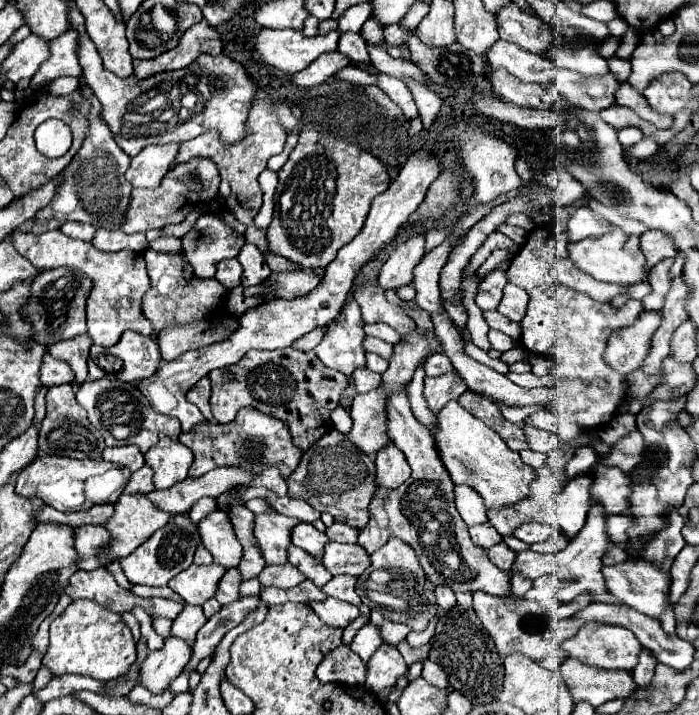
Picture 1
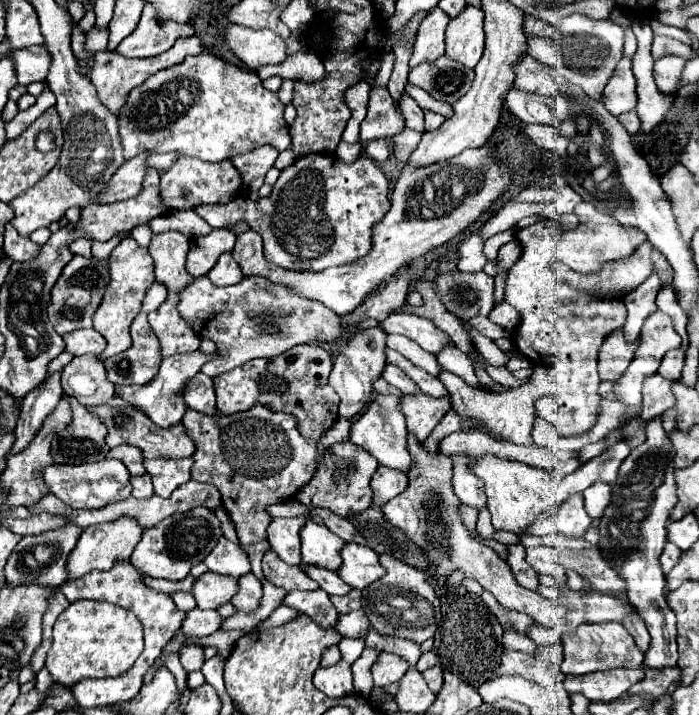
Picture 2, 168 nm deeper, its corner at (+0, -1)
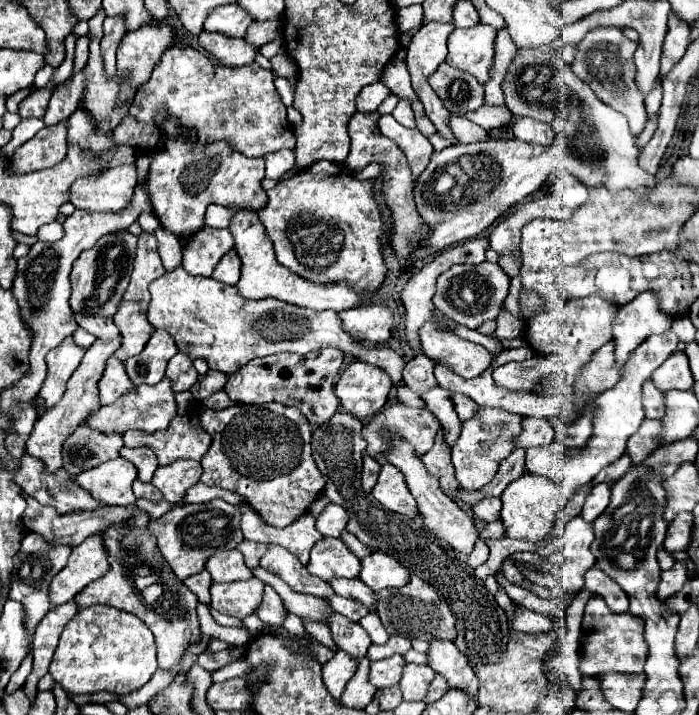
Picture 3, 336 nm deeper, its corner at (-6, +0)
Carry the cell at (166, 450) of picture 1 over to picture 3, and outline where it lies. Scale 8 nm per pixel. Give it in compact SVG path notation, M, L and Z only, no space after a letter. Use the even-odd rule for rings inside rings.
M179 459L179 461L173 461L171 465L157 467L151 483L163 493L167 501L181 505L183 493L191 485L195 485L199 477L201 477L201 465L197 461Z

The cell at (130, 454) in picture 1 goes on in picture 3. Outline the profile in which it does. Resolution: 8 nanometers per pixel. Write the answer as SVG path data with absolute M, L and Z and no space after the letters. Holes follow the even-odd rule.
M123 447L123 449L119 449L119 455L137 467L139 481L145 481L145 483L151 481L153 471L157 469L157 459L155 459L155 453L151 449L147 449L147 447L135 447L135 449Z

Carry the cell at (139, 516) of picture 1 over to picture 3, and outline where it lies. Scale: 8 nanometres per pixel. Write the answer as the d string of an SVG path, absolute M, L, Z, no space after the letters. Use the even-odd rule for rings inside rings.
M101 533L87 537L81 545L73 547L65 569L53 577L49 585L51 607L71 601L85 585L103 577L109 571L107 549L103 545Z

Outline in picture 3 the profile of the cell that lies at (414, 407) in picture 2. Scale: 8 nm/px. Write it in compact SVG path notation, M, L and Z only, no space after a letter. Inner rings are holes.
M395 403L379 411L371 423L363 429L363 439L367 441L365 455L381 459L385 451L385 441L379 437L381 429L389 429L395 435L407 439L419 455L427 453L433 447L433 441L441 429L439 419L427 409L413 409L403 403Z

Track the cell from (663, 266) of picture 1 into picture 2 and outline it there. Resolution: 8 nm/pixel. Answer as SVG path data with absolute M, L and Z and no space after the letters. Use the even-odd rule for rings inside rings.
M653 274L633 292L623 296L623 304L627 308L627 320L623 324L623 334L627 342L635 342L639 338L639 330L643 322L649 318L649 314L653 314L653 310L657 310L655 298L657 298L659 288L661 288L659 276Z

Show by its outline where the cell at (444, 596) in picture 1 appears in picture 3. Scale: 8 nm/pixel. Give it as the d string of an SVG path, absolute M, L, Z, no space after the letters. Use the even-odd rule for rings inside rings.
M478 540L471 554L468 556L466 563L472 568L482 565L489 556L489 548L483 540Z

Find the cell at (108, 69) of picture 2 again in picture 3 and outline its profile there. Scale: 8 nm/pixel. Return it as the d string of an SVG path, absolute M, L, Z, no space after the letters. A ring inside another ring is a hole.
M99 9L95 17L89 19L89 35L93 37L91 39L91 45L89 45L89 61L87 61L87 91L85 91L85 99L83 99L83 107L91 113L91 117L95 117L95 125L99 125L99 129L103 129L105 133L107 131L113 131L121 119L129 113L129 107L131 103L119 103L119 93L121 93L121 85L123 85L123 77L119 75L113 75L113 77L107 77L105 75L105 67L103 67L103 57L101 57L101 51L99 51L99 41L101 41L101 35L103 35L103 21L105 21L105 11Z

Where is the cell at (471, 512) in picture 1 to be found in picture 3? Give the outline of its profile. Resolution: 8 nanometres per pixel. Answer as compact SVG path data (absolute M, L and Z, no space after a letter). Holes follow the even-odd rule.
M479 407L471 419L461 423L461 435L455 441L455 447L451 447L451 463L455 467L455 479L459 481L461 491L477 491L495 477L499 463L509 457L515 448L513 439L522 430L521 421L521 416L505 409Z

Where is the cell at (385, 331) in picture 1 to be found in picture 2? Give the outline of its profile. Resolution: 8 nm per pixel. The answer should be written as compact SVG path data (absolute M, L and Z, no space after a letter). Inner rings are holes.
M387 334L387 346L393 348L393 350L397 350L399 354L407 356L409 362L413 362L415 366L425 368L429 374L435 374L435 376L437 376L437 374L443 370L441 364L437 362L437 358L435 358L433 354L423 352L423 350L421 350L413 340L409 340L409 338L405 338L405 336Z

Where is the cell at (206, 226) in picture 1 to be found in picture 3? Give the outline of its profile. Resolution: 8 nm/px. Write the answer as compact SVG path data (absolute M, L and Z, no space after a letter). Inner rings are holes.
M203 227L183 247L183 269L189 275L211 275L219 259L233 249L233 235L229 229Z

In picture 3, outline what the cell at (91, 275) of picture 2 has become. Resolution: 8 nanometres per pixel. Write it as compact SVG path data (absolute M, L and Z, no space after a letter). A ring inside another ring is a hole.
M123 231L115 235L101 237L99 243L95 243L93 249L83 251L79 259L73 263L71 269L71 309L73 313L81 315L101 315L101 317L111 317L117 309L117 303L121 301L121 293L129 285L131 277L131 265L135 259L135 245L137 237Z

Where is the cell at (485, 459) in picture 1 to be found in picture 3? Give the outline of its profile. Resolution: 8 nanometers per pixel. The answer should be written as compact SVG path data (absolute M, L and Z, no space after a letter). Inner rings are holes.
M525 471L519 479L511 481L507 489L501 493L503 501L501 521L505 525L507 537L527 539L527 541L541 541L549 537L555 523L555 515L561 509L557 495L559 495L559 485L547 477L539 477Z

